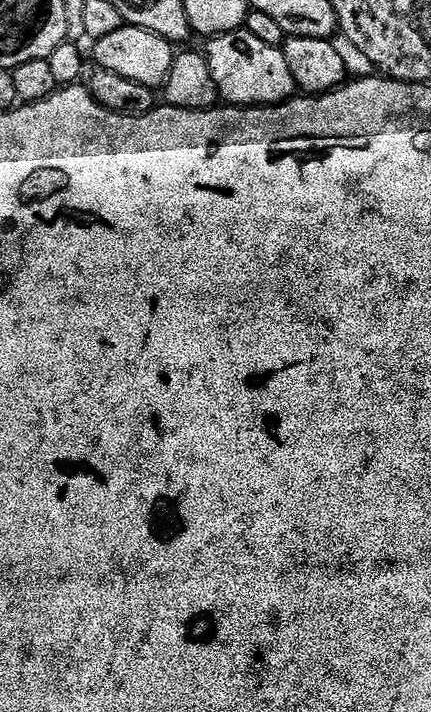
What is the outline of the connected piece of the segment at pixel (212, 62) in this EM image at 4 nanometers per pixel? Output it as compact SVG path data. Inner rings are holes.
M247 30L213 36L203 49L208 60L214 86L225 105L237 108L262 108L273 104L285 104L297 95L294 74L286 63L283 47L266 46Z

